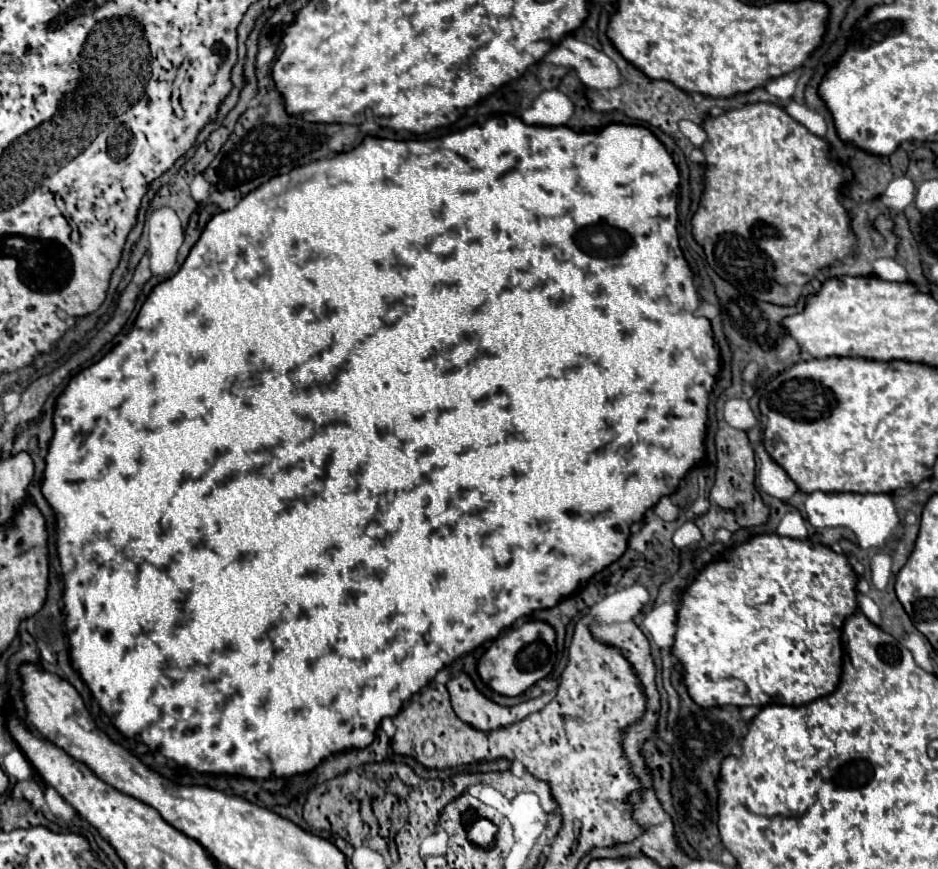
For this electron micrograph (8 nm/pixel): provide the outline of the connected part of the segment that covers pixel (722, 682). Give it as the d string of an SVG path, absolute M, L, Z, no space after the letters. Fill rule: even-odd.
M777 533L757 535L749 543L743 543L737 549L733 549L725 559L713 561L707 567L703 567L697 579L687 587L687 591L683 593L683 605L677 613L677 635L671 651L685 669L685 685L689 689L691 699L701 707L805 705L819 697L835 693L843 671L843 643L839 631L843 629L845 619L851 617L853 613L857 613L857 575L845 553L835 553L831 547L811 539L791 539L791 537L781 537Z

